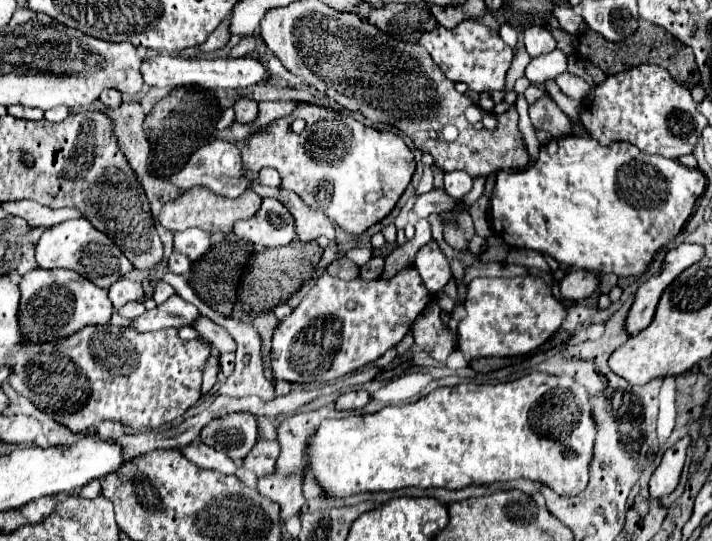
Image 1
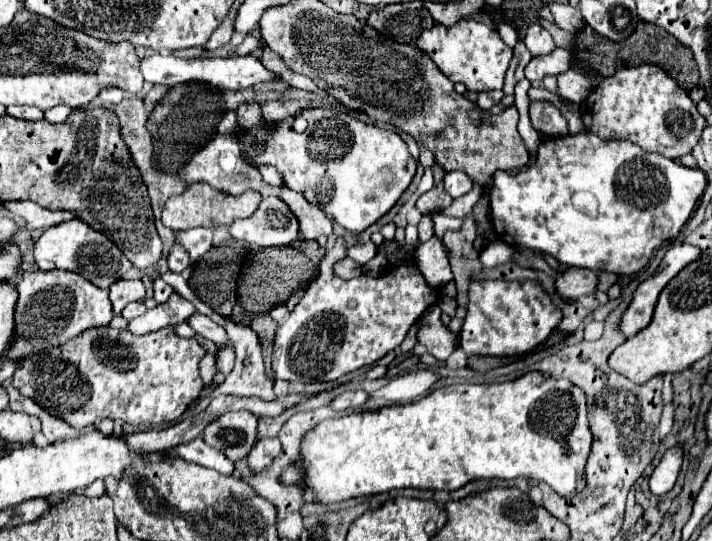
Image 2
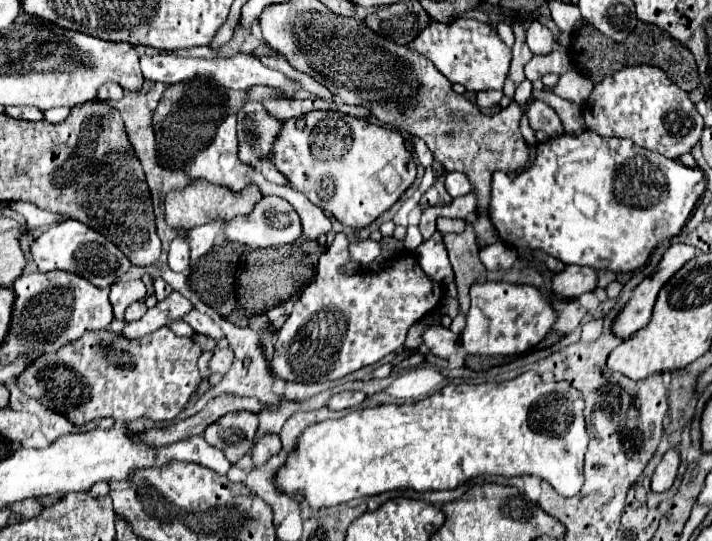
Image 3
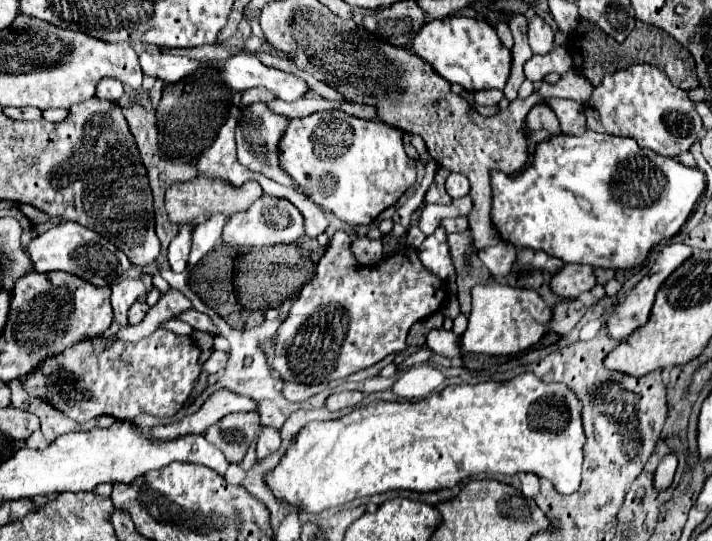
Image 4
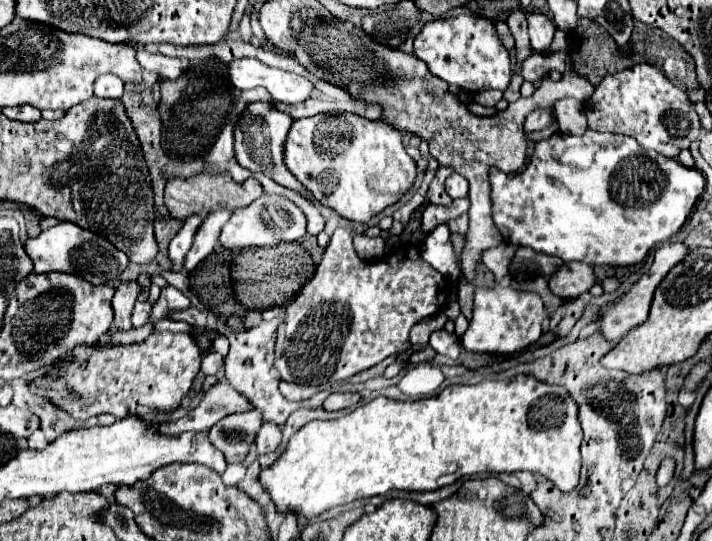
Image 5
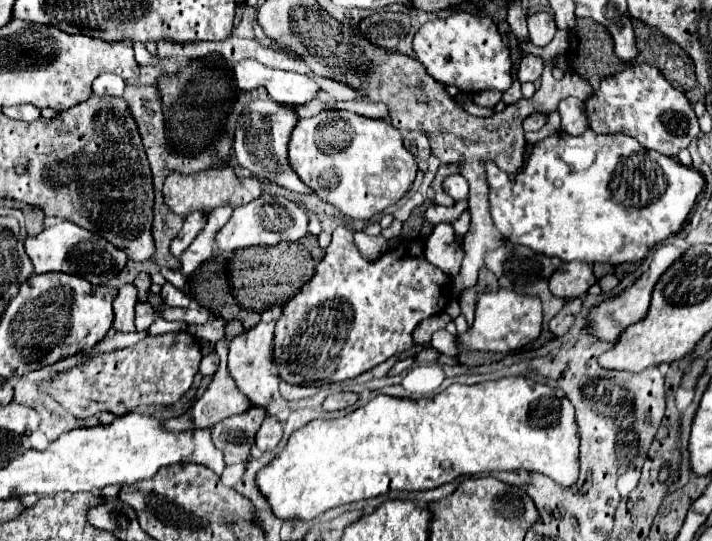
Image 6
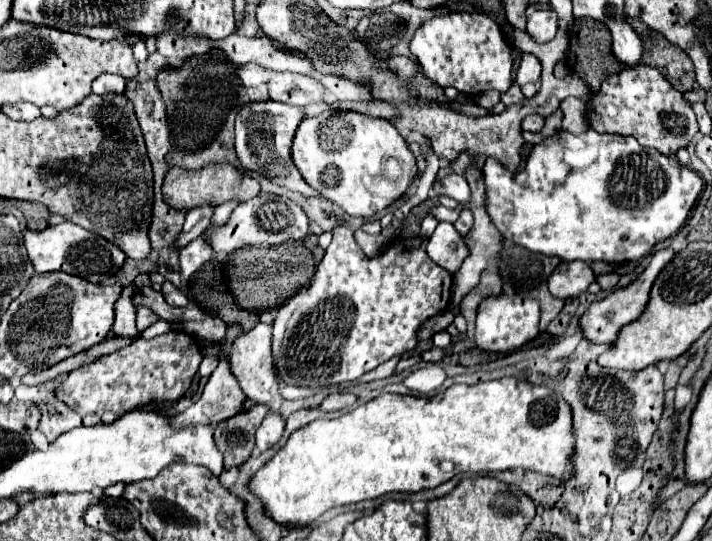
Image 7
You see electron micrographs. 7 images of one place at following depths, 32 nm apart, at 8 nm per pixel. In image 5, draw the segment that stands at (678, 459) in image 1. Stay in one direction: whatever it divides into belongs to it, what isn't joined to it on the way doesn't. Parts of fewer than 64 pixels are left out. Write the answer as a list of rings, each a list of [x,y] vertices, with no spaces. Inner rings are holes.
[[[664,458],[660,468],[658,468],[658,472],[656,472],[656,484],[658,486],[666,486],[674,476],[674,468],[676,468],[674,458]]]

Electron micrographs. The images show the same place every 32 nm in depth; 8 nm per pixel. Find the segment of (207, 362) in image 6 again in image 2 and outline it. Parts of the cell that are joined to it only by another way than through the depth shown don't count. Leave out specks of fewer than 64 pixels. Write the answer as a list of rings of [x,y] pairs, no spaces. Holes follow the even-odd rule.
[[[226,350],[226,352],[218,352],[216,356],[216,368],[222,372],[222,374],[228,374],[234,366],[234,350]]]

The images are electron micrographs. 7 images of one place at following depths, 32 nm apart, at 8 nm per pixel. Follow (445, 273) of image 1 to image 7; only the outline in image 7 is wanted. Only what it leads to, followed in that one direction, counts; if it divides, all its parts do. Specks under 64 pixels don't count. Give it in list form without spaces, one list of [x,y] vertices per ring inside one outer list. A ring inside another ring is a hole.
[[[440,222],[428,240],[426,254],[440,268],[456,274],[466,258],[466,242],[450,222]]]

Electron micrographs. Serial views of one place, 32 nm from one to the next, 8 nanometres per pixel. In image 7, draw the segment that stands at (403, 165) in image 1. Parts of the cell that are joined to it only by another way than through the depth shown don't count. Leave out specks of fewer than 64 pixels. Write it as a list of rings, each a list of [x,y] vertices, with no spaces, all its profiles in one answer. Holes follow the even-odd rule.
[[[350,110],[348,112],[322,112],[314,118],[302,120],[294,134],[290,156],[300,176],[306,180],[306,184],[310,184],[322,198],[334,202],[336,206],[340,206],[346,214],[354,218],[370,218],[376,212],[394,204],[400,196],[406,194],[406,190],[410,188],[418,172],[414,154],[410,152],[404,138],[392,126],[390,120],[370,118],[358,112],[350,112]]]

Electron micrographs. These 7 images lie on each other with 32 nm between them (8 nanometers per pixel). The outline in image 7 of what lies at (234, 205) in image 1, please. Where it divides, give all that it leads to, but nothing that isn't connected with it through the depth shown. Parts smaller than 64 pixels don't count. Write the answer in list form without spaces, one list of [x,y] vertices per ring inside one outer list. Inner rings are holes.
[[[228,162],[210,164],[210,166],[206,166],[202,170],[196,170],[196,172],[186,172],[182,168],[172,168],[164,178],[162,194],[164,194],[164,202],[168,206],[172,206],[174,210],[188,212],[188,210],[204,206],[204,204],[218,206],[218,204],[224,204],[224,202],[230,202],[230,200],[234,200],[234,202],[252,200],[252,198],[256,198],[260,194],[260,182],[246,176],[246,174],[240,174]]]

